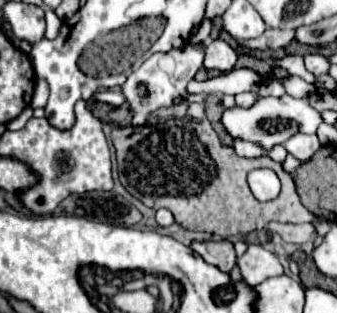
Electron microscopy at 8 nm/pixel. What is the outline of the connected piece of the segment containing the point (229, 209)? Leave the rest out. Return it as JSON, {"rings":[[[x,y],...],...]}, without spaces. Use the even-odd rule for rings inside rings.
{"rings":[[[181,118],[181,120],[165,120],[155,126],[129,126],[129,128],[113,128],[111,142],[117,150],[117,166],[119,166],[119,180],[125,190],[141,200],[149,208],[167,208],[173,212],[175,222],[185,230],[199,230],[209,232],[221,238],[229,238],[235,234],[247,234],[253,230],[263,230],[271,220],[277,222],[313,222],[315,216],[301,204],[299,194],[295,190],[293,178],[281,168],[279,162],[273,162],[269,156],[259,158],[241,158],[235,154],[233,148],[227,148],[219,142],[215,130],[211,128],[209,120],[195,120],[195,118]],[[253,168],[271,168],[279,176],[283,190],[281,198],[271,202],[259,202],[249,186],[247,174]]]}

